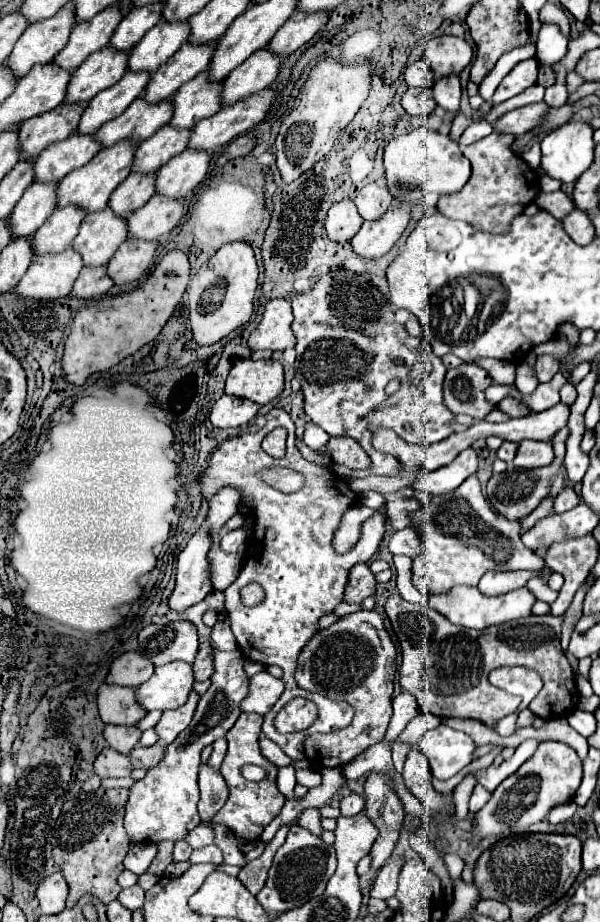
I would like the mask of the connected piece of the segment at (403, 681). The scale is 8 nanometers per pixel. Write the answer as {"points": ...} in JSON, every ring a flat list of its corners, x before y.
{"points":[[398,592,386,600,384,608,402,648,400,686,416,698,422,712,440,718,472,718,494,730,500,718,513,713,519,706,519,697,498,690,488,682,490,670,500,666,526,666,540,672,544,688,530,702,530,710,536,716,558,718,574,710,578,692,572,668,560,646,564,616,528,616,474,632,450,624,430,606,416,608,402,600]]}

